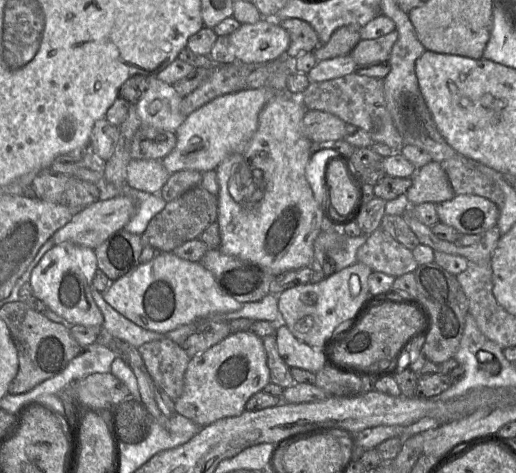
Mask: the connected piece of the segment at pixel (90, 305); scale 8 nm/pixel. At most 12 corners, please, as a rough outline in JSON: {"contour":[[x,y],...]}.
{"contour":[[64,242],[32,270],[33,296],[69,324],[102,329],[95,250]]}

